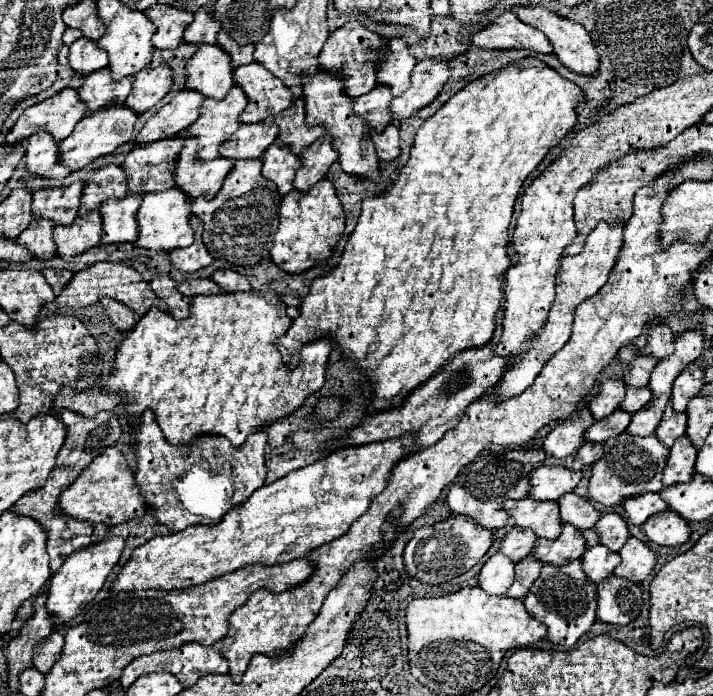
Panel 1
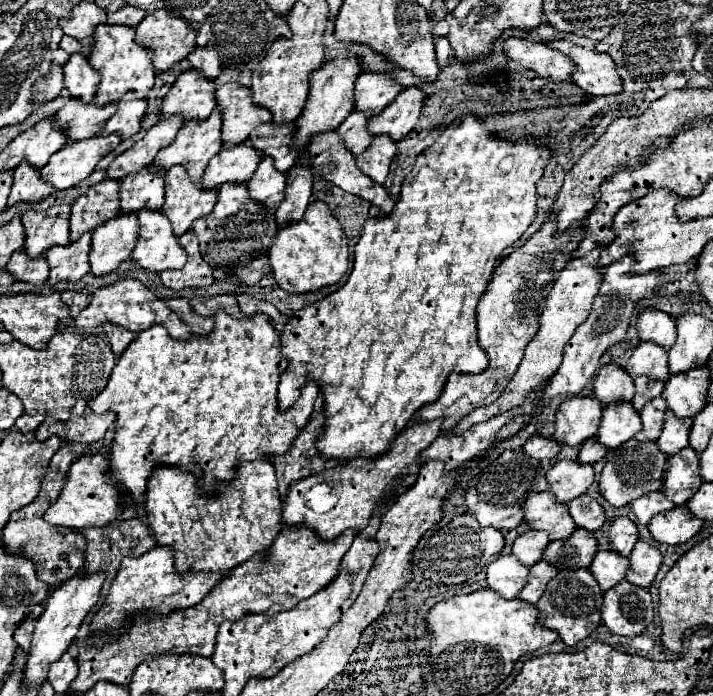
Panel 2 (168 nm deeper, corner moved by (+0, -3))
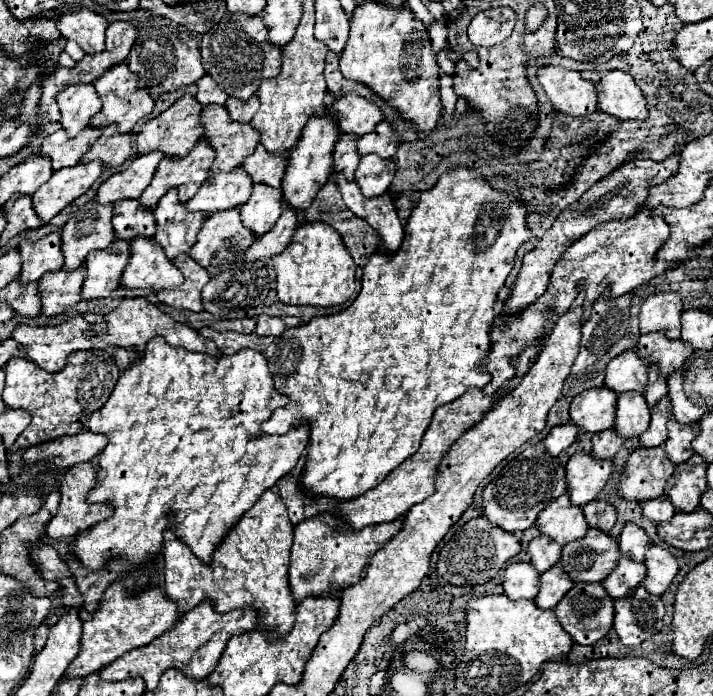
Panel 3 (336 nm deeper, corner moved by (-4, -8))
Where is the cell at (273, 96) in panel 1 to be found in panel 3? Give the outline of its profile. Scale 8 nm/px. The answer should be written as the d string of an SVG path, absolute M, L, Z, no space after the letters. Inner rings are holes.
M216 104L202 108L200 124L204 128L202 138L216 152L214 164L210 166L210 176L238 168L258 146L256 130L250 124L230 122L228 110Z

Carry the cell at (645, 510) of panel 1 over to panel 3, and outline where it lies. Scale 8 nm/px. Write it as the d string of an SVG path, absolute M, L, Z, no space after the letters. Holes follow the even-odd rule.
M658 496L658 498L646 500L642 504L642 510L644 510L644 516L650 518L652 522L656 522L656 524L668 522L674 516L674 512L676 512L672 502L668 500L668 496Z

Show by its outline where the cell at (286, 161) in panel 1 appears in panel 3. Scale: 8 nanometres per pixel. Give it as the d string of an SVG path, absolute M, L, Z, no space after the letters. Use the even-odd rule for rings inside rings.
M254 184L254 190L246 204L240 206L240 218L242 224L260 238L262 234L276 224L282 212L282 190L280 188L268 188L264 184Z

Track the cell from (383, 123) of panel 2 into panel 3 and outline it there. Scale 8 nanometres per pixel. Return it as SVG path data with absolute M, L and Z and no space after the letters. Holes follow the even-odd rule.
M382 120L372 134L362 136L356 142L356 150L358 150L360 156L378 154L380 158L392 158L398 146L400 146L398 136L396 136L396 132L392 130L392 126L386 120Z

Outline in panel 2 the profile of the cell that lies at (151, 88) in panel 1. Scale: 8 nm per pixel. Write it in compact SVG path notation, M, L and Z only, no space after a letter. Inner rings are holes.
M136 93L124 95L124 99L120 99L118 111L106 121L102 135L120 133L122 139L128 139L130 135L142 129L146 109L148 109L148 99L136 99Z

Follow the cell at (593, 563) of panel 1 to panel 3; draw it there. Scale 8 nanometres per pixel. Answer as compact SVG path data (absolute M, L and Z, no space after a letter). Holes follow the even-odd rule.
M624 556L620 558L616 570L602 582L602 586L614 600L618 600L622 596L628 596L634 588L638 588L644 576L646 576L646 566Z

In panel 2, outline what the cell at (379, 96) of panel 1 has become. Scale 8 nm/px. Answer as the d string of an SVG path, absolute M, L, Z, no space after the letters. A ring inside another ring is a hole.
M352 111L340 125L340 135L344 135L344 143L348 143L348 149L354 155L360 155L364 147L374 139L374 135L368 131L370 117L362 111Z

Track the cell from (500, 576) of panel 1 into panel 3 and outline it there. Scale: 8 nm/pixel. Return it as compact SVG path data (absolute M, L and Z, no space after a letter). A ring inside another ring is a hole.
M512 562L504 574L504 592L510 600L534 600L540 590L540 574L530 562Z

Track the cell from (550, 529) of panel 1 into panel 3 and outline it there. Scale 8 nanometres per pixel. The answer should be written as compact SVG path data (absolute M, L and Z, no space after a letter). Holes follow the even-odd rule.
M568 494L560 496L552 504L548 504L548 508L544 508L544 512L540 512L536 526L542 534L550 536L560 546L566 546L572 540L584 538L588 532L588 524L584 520L582 508L570 504Z

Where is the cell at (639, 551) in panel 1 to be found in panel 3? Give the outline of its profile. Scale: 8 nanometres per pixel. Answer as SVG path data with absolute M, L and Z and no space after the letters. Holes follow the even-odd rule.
M648 546L644 564L648 568L648 574L646 574L644 582L642 582L644 588L650 594L662 596L668 590L668 586L672 584L674 576L678 574L676 558L664 546Z

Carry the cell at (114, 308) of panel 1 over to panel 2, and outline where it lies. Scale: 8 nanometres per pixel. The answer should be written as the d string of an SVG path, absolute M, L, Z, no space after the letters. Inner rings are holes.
M106 321L102 329L104 329L104 333L106 333L108 339L110 339L112 351L118 353L118 355L120 355L120 353L128 347L128 343L136 337L134 331L126 329L126 327L120 327L120 325L114 325L114 323L110 323L110 321Z

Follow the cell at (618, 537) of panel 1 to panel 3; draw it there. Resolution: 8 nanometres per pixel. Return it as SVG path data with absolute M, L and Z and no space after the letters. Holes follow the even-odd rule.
M626 524L624 526L624 530L620 534L622 554L626 554L630 560L644 562L644 554L646 554L648 544L650 544L650 538L640 526L636 526L636 524Z

